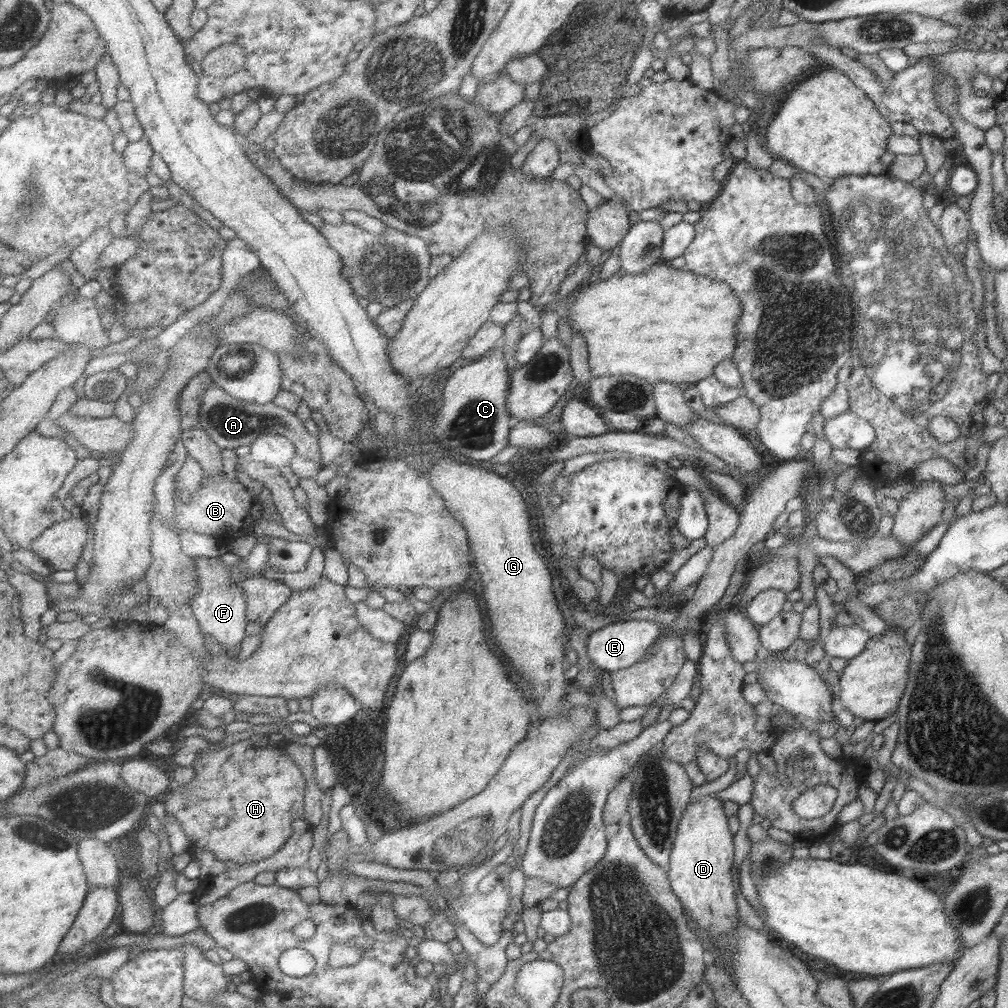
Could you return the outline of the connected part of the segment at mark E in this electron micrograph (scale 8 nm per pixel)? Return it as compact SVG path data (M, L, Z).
M625 620L625 622L607 624L589 636L585 645L587 658L596 667L607 672L624 669L638 663L645 650L662 634L662 626L651 620Z

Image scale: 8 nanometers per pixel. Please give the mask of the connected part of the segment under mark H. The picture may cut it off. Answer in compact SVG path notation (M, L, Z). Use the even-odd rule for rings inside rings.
M235 736L226 743L221 750L215 751L211 749L198 750L194 763L192 764L193 770L195 771L195 777L189 783L183 785L173 784L171 788L171 794L165 796L165 808L169 818L177 819L184 833L189 840L189 849L187 852L193 857L195 852L191 849L204 849L213 852L215 858L221 863L235 862L241 865L250 865L253 863L259 863L269 857L276 855L277 852L284 848L284 845L288 843L291 835L295 834L294 822L299 819L305 819L305 788L307 788L307 782L305 782L305 776L301 772L301 768L295 764L294 760L291 759L287 754L281 753L280 746L266 745L264 747L256 747L248 739L242 740L240 737ZM219 816L227 817L227 825L225 827L215 827L215 820Z

